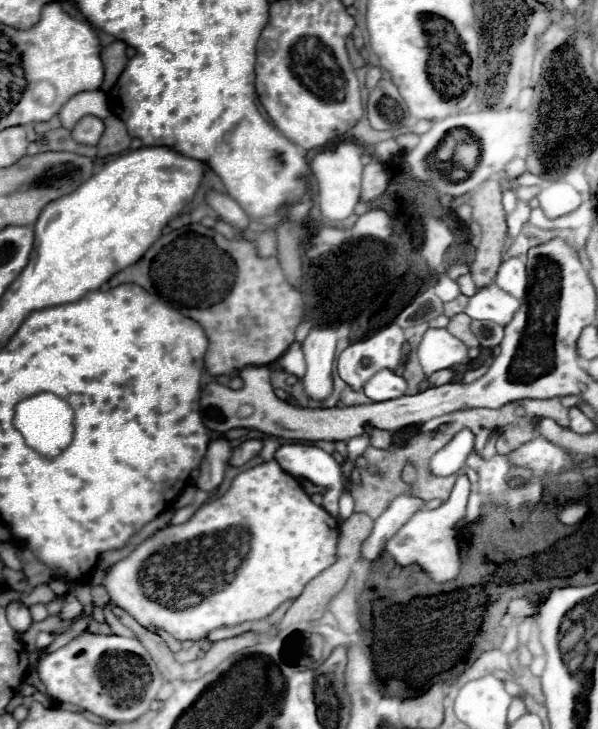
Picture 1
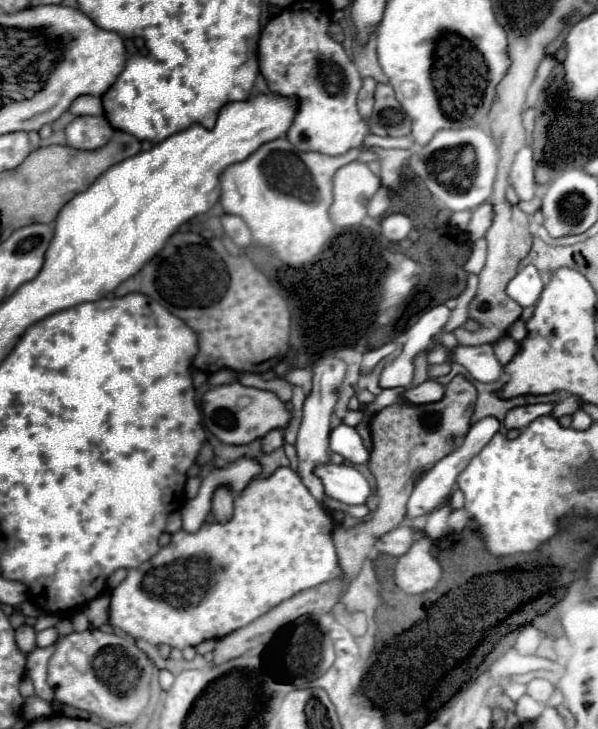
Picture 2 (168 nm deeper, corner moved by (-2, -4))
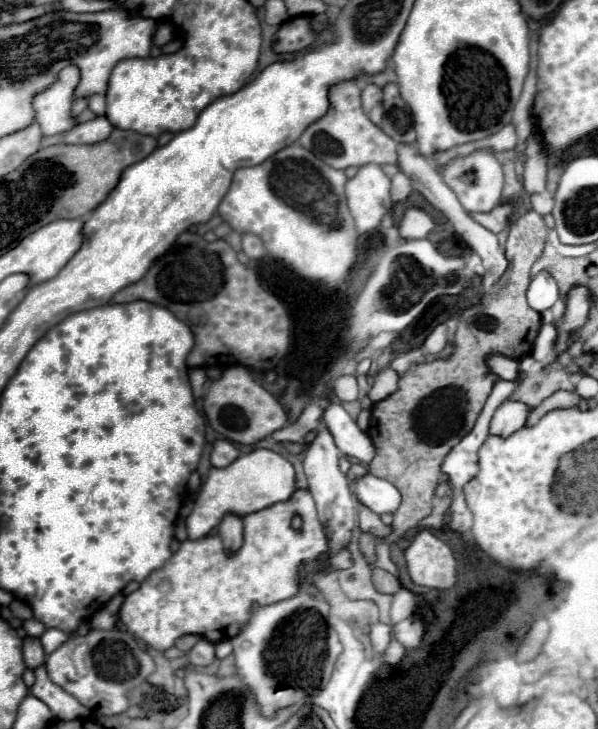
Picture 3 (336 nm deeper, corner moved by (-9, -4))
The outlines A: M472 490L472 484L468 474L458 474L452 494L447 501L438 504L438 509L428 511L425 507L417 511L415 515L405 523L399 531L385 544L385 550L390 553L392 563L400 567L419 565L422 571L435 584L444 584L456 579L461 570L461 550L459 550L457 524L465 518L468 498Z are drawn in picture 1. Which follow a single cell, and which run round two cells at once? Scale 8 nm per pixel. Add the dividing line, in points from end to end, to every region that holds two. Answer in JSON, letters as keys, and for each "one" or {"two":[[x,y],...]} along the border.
{"A":"one"}

